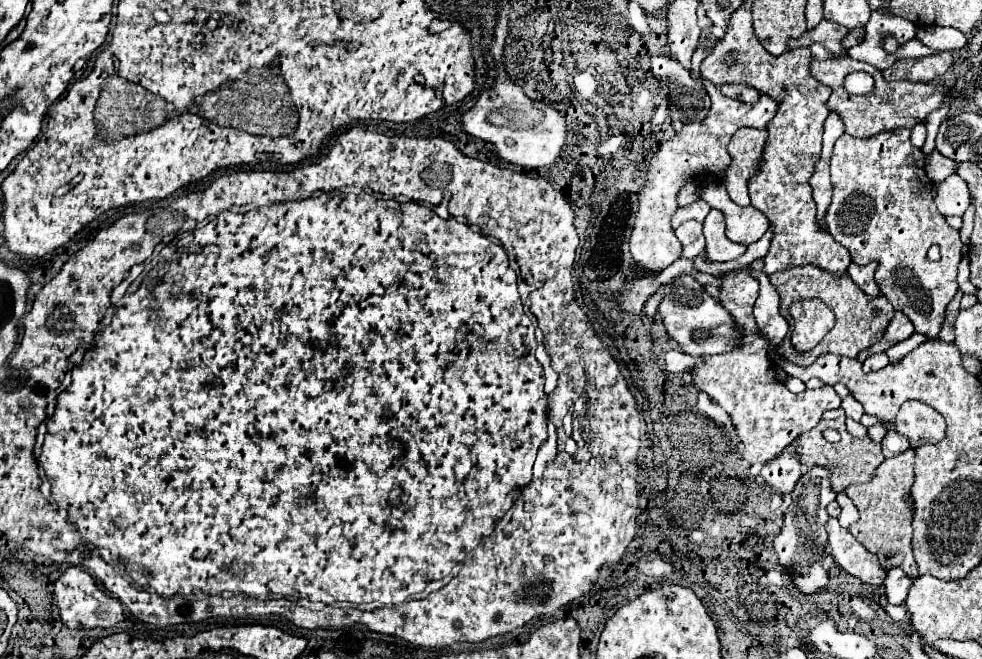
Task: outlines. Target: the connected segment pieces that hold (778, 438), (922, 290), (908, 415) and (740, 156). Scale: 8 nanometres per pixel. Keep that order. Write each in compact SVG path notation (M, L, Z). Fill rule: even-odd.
M731 273L729 277L723 277L719 303L725 309L729 309L737 325L741 325L745 333L743 343L737 351L713 355L713 357L703 356L703 365L691 371L693 383L697 383L697 391L707 393L707 399L713 405L719 403L729 415L733 413L733 425L737 429L739 441L745 445L743 457L749 463L755 463L755 461L765 463L777 457L777 453L781 453L801 433L813 429L819 423L823 411L841 407L841 397L835 393L833 387L823 385L821 389L815 389L815 391L805 389L803 393L791 393L785 385L777 381L775 367L767 357L769 341L761 333L753 317L757 291L759 291L759 281L749 277L749 273Z
M895 129L869 139L857 139L847 133L839 137L831 155L833 197L825 215L825 223L833 239L849 249L851 259L857 265L867 265L871 261L877 263L875 281L881 293L891 301L895 311L903 311L911 319L917 333L935 341L939 339L943 327L945 307L959 289L957 267L963 257L963 243L959 231L945 223L945 217L933 203L933 181L925 173L925 157L921 149L911 145L909 133L911 129ZM935 243L941 247L941 259L937 263L927 259L927 249Z
M917 399L901 405L895 423L895 431L905 435L913 449L925 443L937 443L945 435L943 415Z
M741 129L737 135L733 135L733 141L729 143L733 165L729 165L729 177L725 177L723 183L729 197L741 207L751 205L749 179L757 173L757 167L761 165L765 143L767 131L755 129Z

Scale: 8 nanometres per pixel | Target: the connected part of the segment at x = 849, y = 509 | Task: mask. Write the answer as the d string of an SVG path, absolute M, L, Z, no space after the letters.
M839 493L837 495L837 503L841 505L841 515L839 515L839 523L843 527L848 528L849 525L853 525L857 519L859 519L859 513L857 513L857 507L853 505L853 501L845 495L845 493Z

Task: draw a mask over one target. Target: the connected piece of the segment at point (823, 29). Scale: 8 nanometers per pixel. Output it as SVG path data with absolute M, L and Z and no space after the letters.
M823 19L813 31L805 33L797 41L789 41L789 49L801 47L801 45L811 45L811 43L821 43L829 53L833 55L847 55L849 51L843 47L843 39L849 35L849 29L843 25L837 25L835 21Z

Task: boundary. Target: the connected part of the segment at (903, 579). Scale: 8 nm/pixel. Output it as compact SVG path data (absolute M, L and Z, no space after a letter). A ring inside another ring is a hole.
M891 567L887 571L887 579L885 579L885 597L889 603L903 603L907 597L907 591L911 587L913 579L901 569L901 567Z

